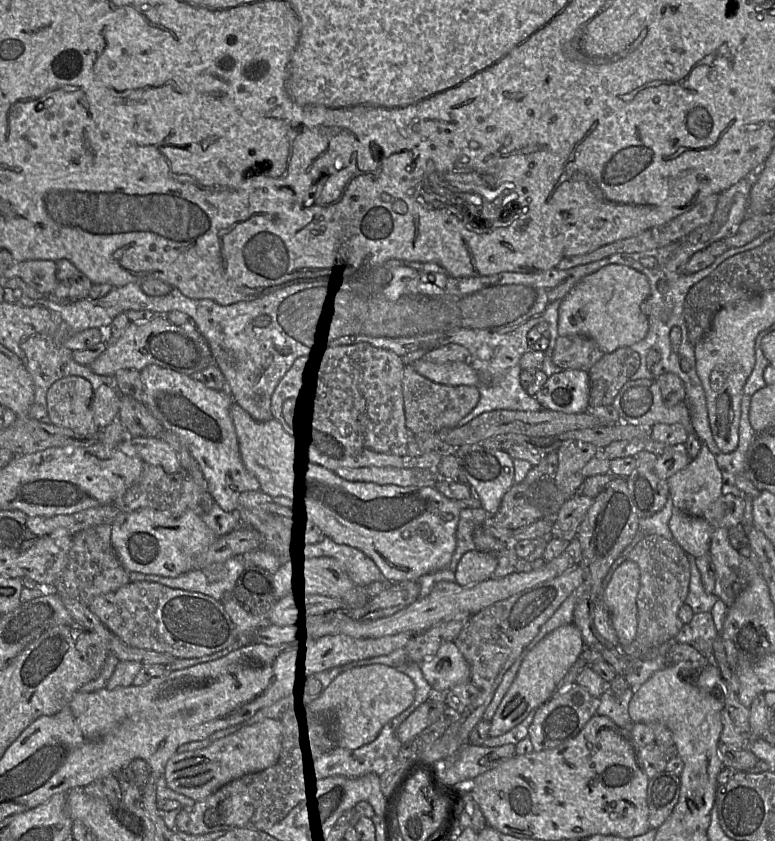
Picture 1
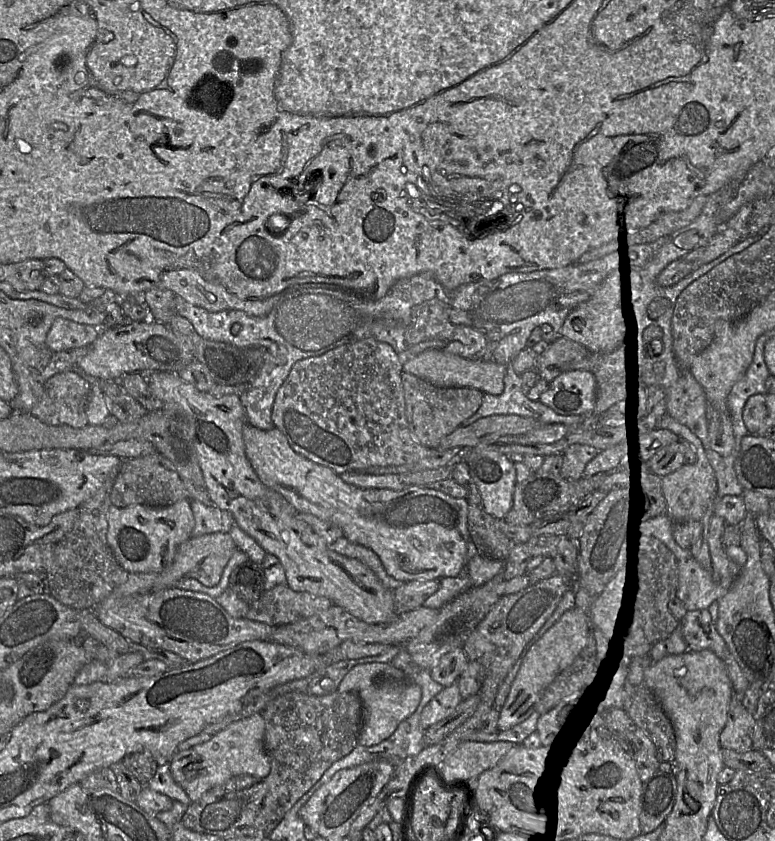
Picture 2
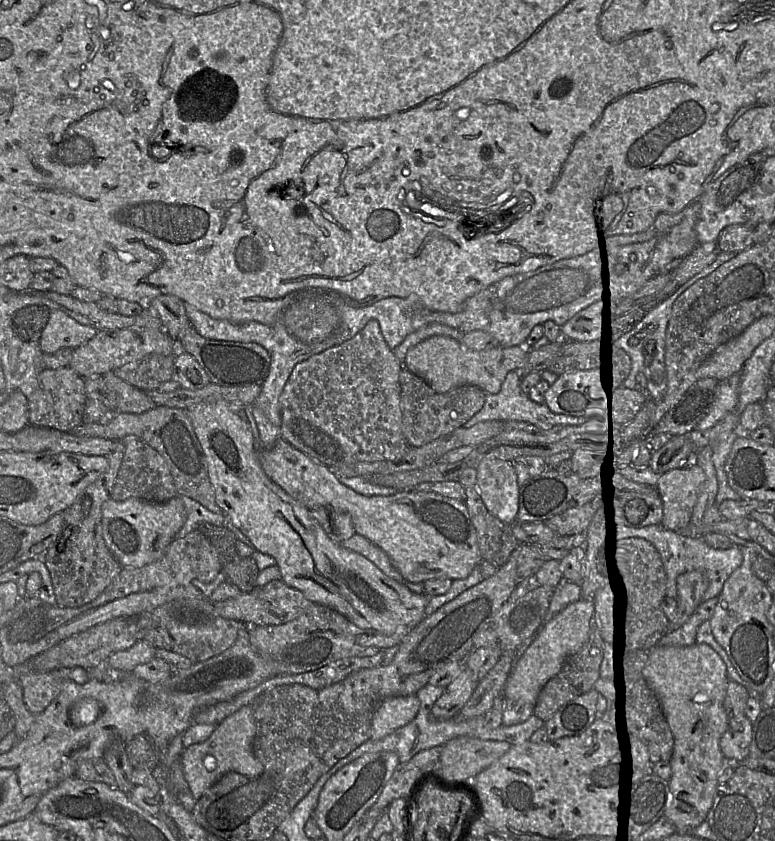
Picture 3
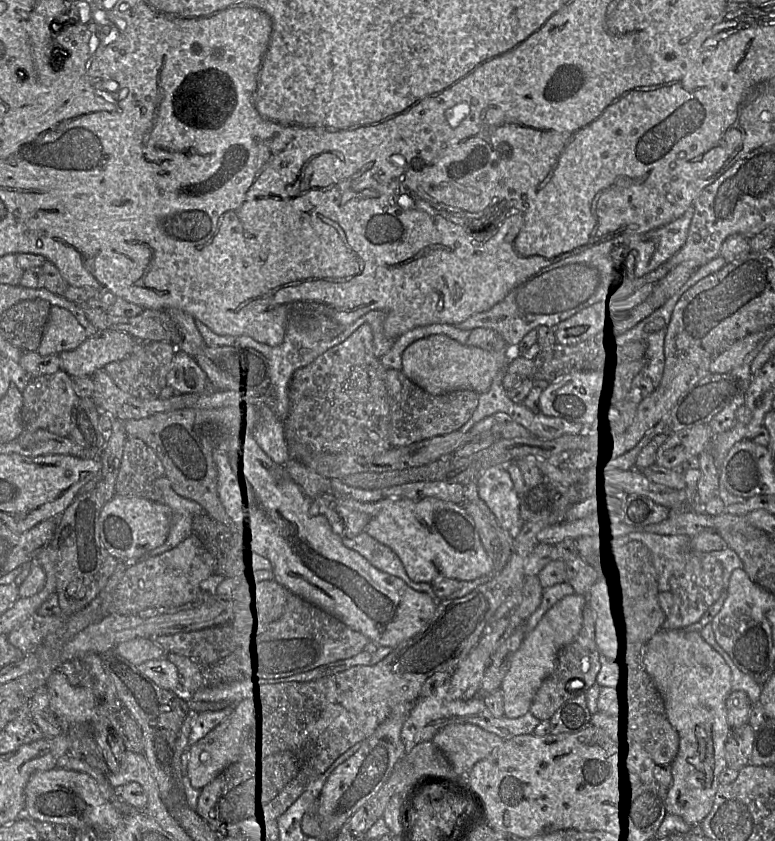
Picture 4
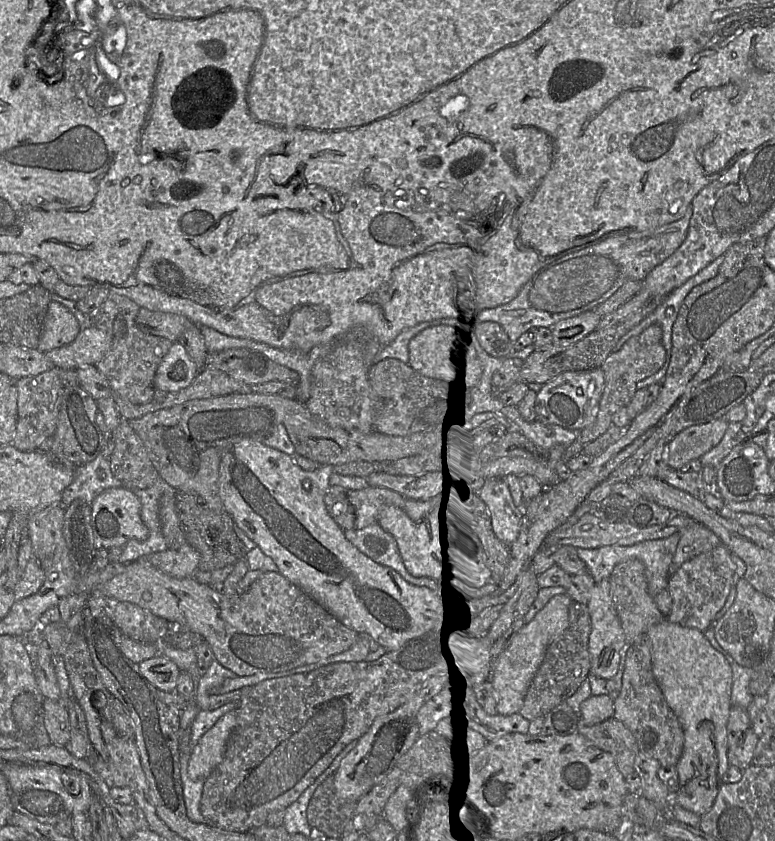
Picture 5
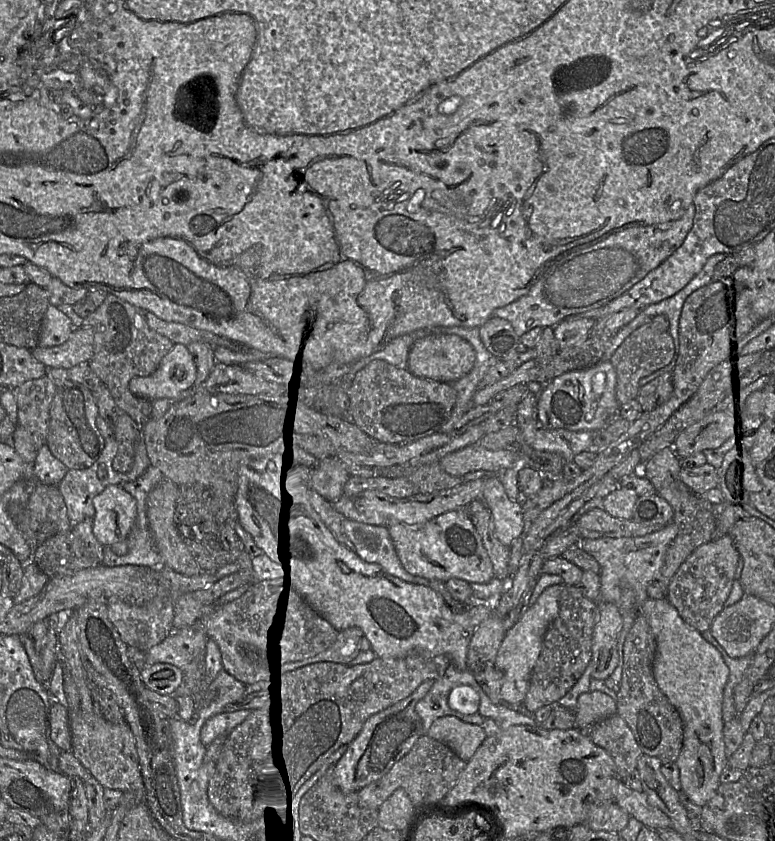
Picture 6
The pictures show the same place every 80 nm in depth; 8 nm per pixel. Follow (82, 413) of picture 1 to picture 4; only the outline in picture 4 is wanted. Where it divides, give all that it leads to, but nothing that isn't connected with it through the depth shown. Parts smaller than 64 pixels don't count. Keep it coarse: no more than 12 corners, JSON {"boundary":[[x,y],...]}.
{"boundary":[[62,369],[22,391],[25,431],[69,436],[79,397]]}

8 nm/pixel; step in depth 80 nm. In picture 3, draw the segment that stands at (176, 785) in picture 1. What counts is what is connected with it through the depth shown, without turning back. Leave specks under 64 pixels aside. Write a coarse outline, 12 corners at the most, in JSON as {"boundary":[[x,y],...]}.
{"boundary":[[243,706],[179,763],[198,800],[225,774],[257,777],[254,711]]}

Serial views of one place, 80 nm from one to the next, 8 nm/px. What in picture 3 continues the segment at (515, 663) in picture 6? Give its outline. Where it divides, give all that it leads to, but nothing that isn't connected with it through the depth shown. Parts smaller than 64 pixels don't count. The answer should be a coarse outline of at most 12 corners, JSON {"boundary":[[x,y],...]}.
{"boundary":[[593,600],[567,605],[510,672],[502,725],[534,713],[545,684],[589,640]]}

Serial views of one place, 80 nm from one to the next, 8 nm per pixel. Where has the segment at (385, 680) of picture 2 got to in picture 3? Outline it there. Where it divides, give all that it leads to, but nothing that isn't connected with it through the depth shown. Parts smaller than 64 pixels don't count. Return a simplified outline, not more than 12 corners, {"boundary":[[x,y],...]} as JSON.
{"boundary":[[416,694],[385,699],[370,739],[380,740],[415,718]]}

